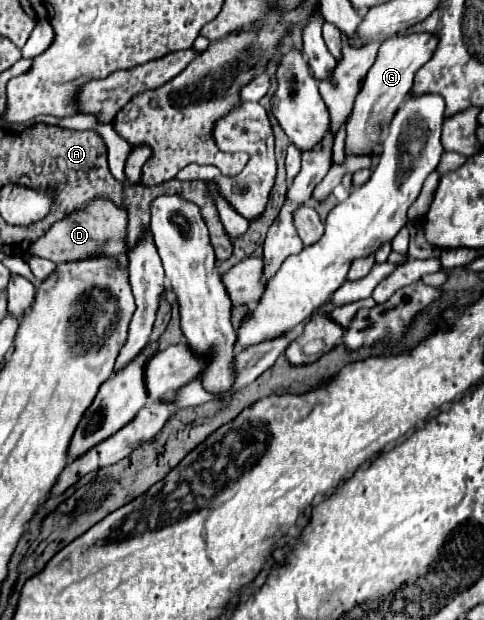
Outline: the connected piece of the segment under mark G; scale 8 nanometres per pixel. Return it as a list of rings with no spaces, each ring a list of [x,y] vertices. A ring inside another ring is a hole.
[[[432,33],[394,35],[386,41],[382,41],[376,63],[370,67],[370,71],[362,83],[362,89],[356,97],[354,111],[348,119],[346,153],[368,155],[374,149],[374,145],[382,143],[382,129],[390,123],[398,105],[404,103],[406,93],[410,93],[410,89],[414,85],[416,71],[432,57],[436,45],[438,45],[438,37],[434,37]]]

